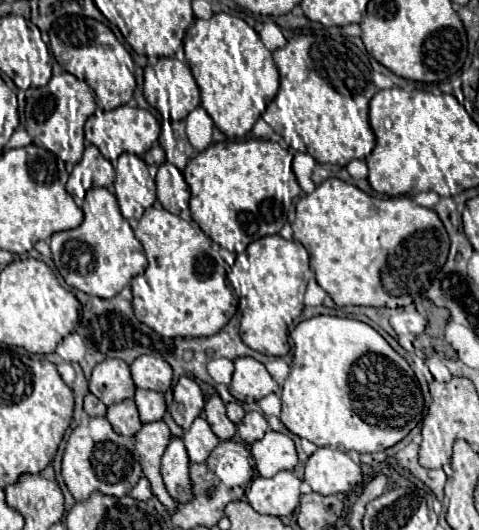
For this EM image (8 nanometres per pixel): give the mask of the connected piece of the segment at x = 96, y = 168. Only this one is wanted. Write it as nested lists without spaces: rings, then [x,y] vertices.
[[[88,144],[81,161],[70,173],[66,190],[74,197],[84,199],[88,188],[92,188],[92,182],[94,186],[112,188],[114,178],[116,178],[116,172],[112,164],[96,150],[96,146]]]

